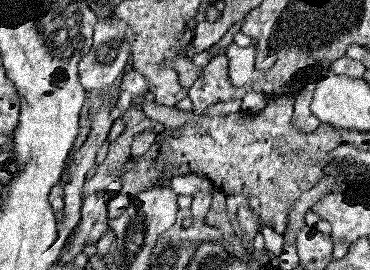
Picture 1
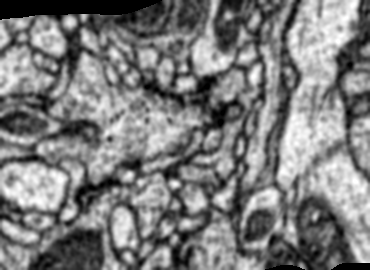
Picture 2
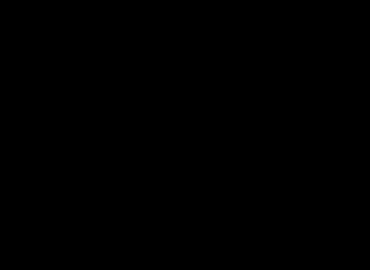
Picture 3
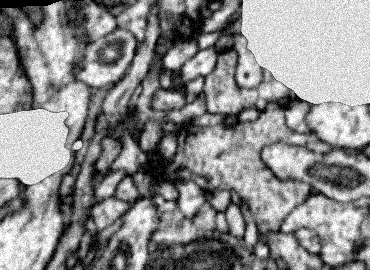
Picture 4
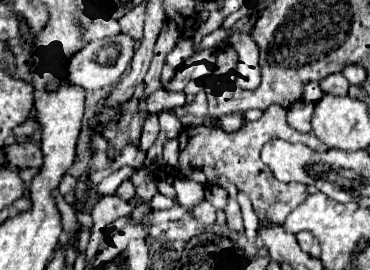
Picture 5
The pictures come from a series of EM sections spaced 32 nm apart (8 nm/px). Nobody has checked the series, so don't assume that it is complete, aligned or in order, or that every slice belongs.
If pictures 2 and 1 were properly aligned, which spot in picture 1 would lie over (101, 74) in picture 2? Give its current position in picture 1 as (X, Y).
(265, 206)

